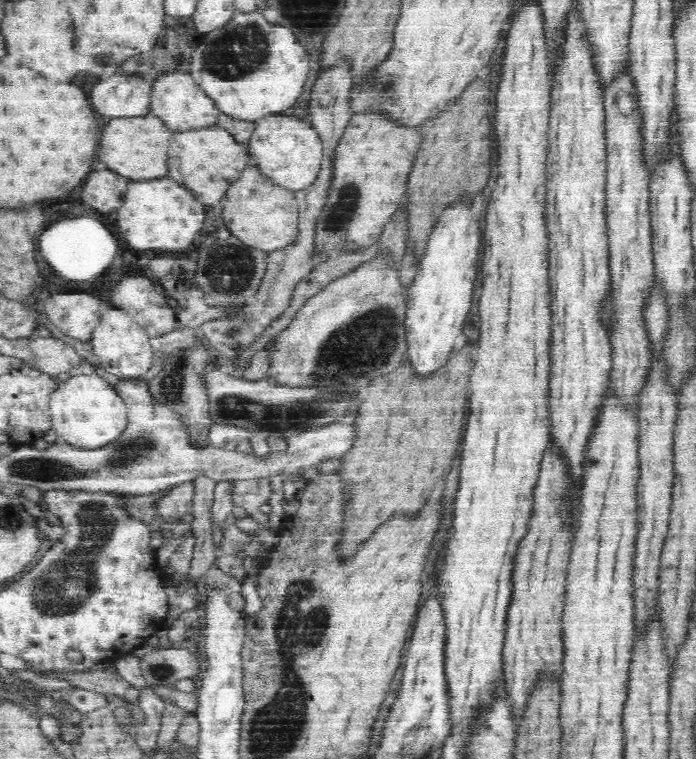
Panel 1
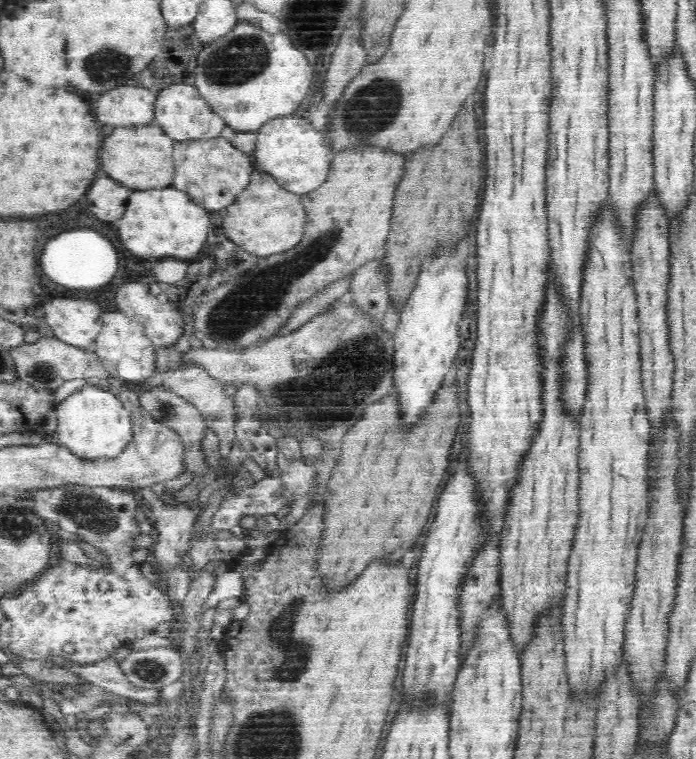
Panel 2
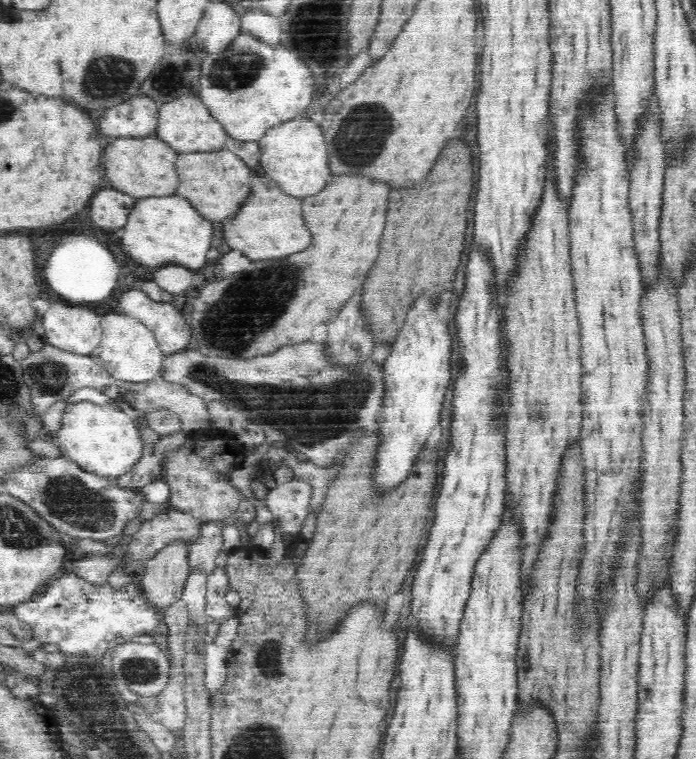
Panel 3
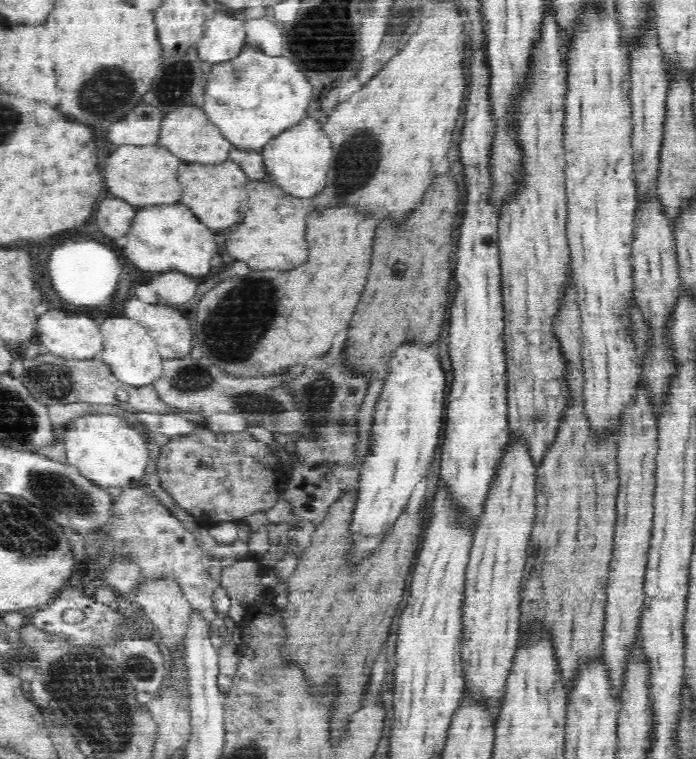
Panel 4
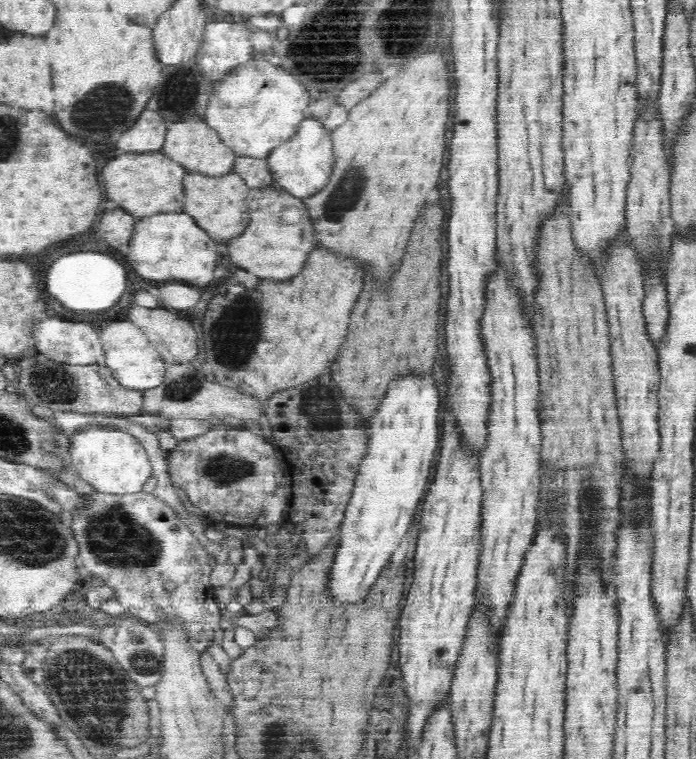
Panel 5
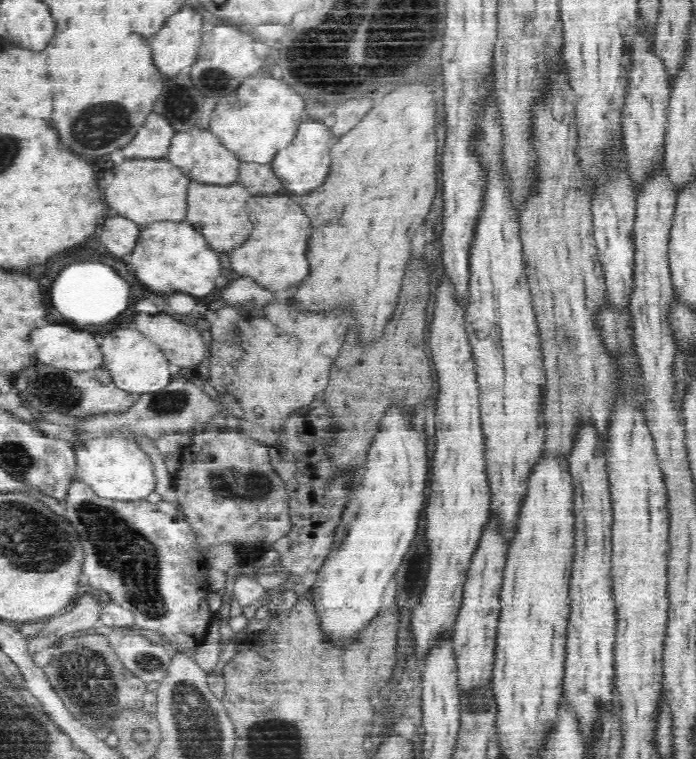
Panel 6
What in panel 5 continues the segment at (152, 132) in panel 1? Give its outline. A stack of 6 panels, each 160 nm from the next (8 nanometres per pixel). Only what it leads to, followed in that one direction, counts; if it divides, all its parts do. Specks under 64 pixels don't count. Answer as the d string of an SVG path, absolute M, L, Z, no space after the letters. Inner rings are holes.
M161 150L124 152L102 168L106 198L134 216L152 216L154 212L180 212L185 204L183 180L185 168Z

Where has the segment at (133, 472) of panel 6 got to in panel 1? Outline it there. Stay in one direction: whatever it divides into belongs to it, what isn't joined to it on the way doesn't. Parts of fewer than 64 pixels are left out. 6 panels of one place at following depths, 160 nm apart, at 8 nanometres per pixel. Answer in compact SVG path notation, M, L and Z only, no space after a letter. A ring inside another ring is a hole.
M97 373L76 374L60 380L49 398L52 429L61 442L80 448L100 448L112 442L128 423L127 404L104 378Z

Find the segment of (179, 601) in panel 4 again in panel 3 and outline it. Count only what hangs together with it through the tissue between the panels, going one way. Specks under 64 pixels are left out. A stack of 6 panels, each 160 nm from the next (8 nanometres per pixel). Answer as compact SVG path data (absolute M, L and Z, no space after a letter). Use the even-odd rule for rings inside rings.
M174 538L144 562L138 572L140 586L152 604L163 610L172 600L181 598L182 586L191 570L190 541Z

